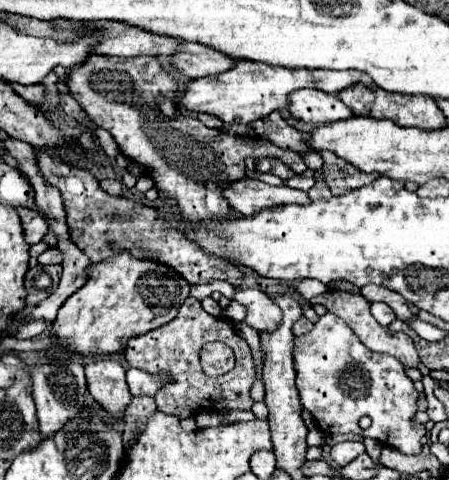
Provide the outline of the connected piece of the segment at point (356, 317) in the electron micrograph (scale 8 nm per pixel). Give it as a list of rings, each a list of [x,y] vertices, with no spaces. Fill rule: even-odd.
[[[327,290],[325,294],[321,296],[315,296],[309,300],[311,304],[323,304],[329,312],[333,312],[335,316],[339,316],[345,324],[349,324],[349,328],[357,334],[357,338],[373,352],[379,352],[379,354],[389,354],[393,358],[397,358],[403,366],[409,366],[409,368],[417,368],[421,364],[421,358],[415,350],[415,344],[413,340],[403,334],[403,332],[395,332],[391,334],[385,326],[381,326],[369,312],[369,302],[361,296],[361,294],[351,294],[351,292],[341,292],[341,290]]]

